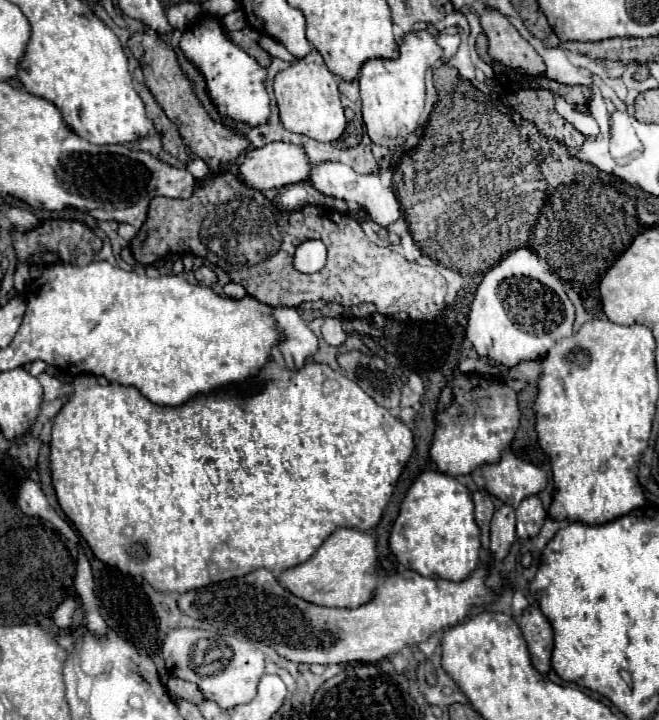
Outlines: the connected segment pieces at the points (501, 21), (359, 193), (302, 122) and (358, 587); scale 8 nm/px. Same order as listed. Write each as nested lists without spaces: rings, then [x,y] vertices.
[[[487,8],[487,12],[481,14],[481,26],[489,38],[489,56],[495,62],[527,76],[545,74],[543,58],[503,14]]]
[[[319,162],[319,164],[311,164],[311,172],[309,172],[309,182],[313,184],[315,190],[319,190],[325,196],[333,196],[333,198],[341,198],[345,200],[349,206],[361,206],[369,212],[369,216],[373,218],[373,222],[377,222],[379,226],[389,226],[393,224],[397,218],[401,218],[401,208],[395,196],[393,188],[385,188],[381,184],[379,176],[367,174],[361,176],[357,172],[353,172],[349,166],[339,164],[339,162]]]
[[[313,50],[309,56],[295,60],[289,68],[275,76],[275,98],[279,106],[279,116],[289,132],[305,134],[317,142],[335,142],[347,126],[343,106],[339,100],[337,82],[327,70],[321,54]]]
[[[337,528],[307,562],[283,570],[277,580],[291,594],[307,602],[335,608],[357,608],[359,604],[371,600],[371,592],[375,590],[375,562],[377,550],[375,538],[371,534],[351,528]]]

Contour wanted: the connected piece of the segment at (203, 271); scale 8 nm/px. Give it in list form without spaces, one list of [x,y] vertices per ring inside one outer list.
[[[201,266],[201,268],[197,268],[195,270],[195,278],[197,278],[197,282],[201,282],[201,284],[213,284],[213,282],[217,282],[217,276],[215,276],[215,272],[211,270],[211,268],[207,268],[207,266]]]

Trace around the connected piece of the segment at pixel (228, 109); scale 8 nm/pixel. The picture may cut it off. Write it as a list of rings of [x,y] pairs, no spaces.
[[[201,12],[197,20],[183,32],[179,48],[183,50],[187,60],[203,74],[207,94],[221,116],[235,122],[243,122],[247,126],[261,126],[269,122],[271,104],[269,94],[265,90],[267,68],[263,68],[253,56],[249,56],[243,48],[229,40],[217,16]]]

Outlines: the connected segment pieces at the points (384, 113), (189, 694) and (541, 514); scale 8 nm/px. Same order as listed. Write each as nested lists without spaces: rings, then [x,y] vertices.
[[[417,30],[417,32],[407,32],[399,40],[399,56],[389,60],[389,58],[373,58],[367,60],[361,66],[359,72],[359,86],[361,86],[361,102],[363,102],[363,120],[367,126],[367,134],[375,144],[387,146],[387,148],[407,148],[411,146],[411,140],[415,140],[415,130],[419,116],[423,112],[423,102],[425,102],[425,70],[433,66],[441,58],[443,50],[435,42],[435,38],[427,30]]]
[[[171,676],[171,678],[169,678],[167,688],[169,688],[171,692],[175,692],[175,694],[177,694],[177,698],[187,700],[187,702],[193,702],[193,704],[201,704],[201,702],[205,700],[205,698],[203,698],[203,694],[199,692],[197,684],[191,684],[191,682],[181,680],[181,678],[175,678],[175,676]]]
[[[529,496],[519,504],[515,510],[516,514],[516,534],[520,539],[533,538],[539,534],[543,520],[545,520],[545,510],[543,504],[537,496]]]

